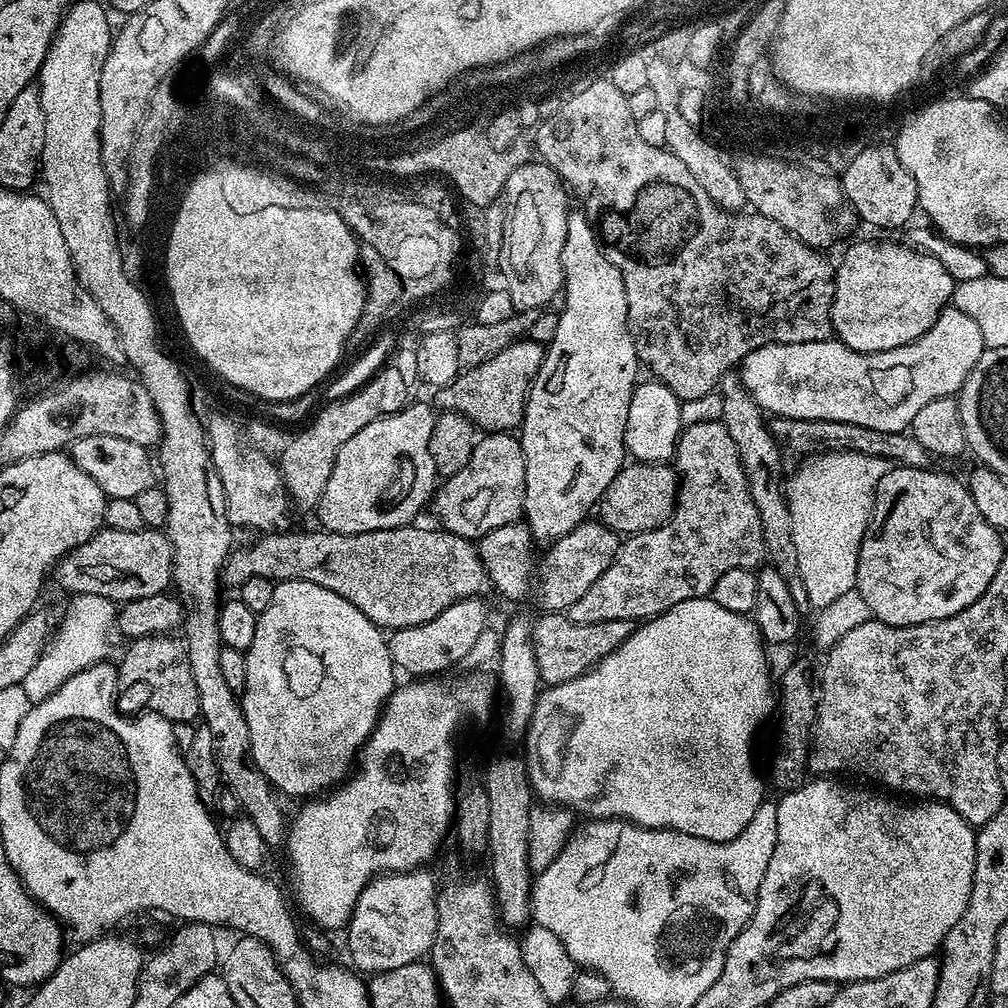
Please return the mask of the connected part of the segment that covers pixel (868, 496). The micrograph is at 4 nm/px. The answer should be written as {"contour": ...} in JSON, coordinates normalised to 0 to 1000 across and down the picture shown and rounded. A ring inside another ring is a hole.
{"contour":[[[834,447],[818,448],[799,455],[798,461],[791,466],[780,480],[780,493],[784,515],[787,518],[787,534],[792,550],[792,564],[803,590],[807,604],[823,601],[827,593],[846,586],[851,569],[851,550],[853,539],[865,517],[865,503],[869,497],[871,478],[881,469],[882,457],[863,450]]]}

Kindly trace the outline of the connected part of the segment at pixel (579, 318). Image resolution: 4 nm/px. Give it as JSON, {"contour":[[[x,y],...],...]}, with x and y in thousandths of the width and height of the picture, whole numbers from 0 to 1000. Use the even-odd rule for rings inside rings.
{"contour":[[[578,209],[563,211],[562,244],[558,244],[560,307],[554,310],[554,327],[542,343],[540,358],[534,367],[524,395],[520,398],[520,415],[514,426],[514,436],[520,451],[519,515],[529,537],[543,542],[565,530],[584,515],[583,508],[594,501],[597,490],[621,459],[619,432],[621,411],[625,411],[625,395],[631,386],[637,362],[623,326],[623,301],[617,272],[599,251],[599,243]]]}

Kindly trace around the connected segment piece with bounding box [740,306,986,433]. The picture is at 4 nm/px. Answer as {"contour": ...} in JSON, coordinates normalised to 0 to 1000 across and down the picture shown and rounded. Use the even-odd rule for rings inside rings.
{"contour":[[[946,305],[937,306],[924,326],[899,343],[886,347],[853,349],[828,335],[804,340],[761,341],[735,358],[734,372],[739,386],[755,407],[766,413],[814,418],[835,418],[877,430],[900,428],[907,412],[931,394],[951,390],[957,375],[977,347],[973,328],[964,315]]]}

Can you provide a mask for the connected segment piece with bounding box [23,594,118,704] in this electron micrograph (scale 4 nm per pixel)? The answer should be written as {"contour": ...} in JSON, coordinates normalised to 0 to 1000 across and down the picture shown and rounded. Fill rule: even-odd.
{"contour":[[[97,589],[72,590],[67,604],[63,604],[60,618],[54,628],[54,633],[44,640],[38,657],[26,669],[24,684],[26,692],[31,698],[40,698],[50,688],[54,688],[67,674],[91,659],[103,657],[107,652],[107,630],[113,627],[117,615],[116,596],[101,593]]]}

